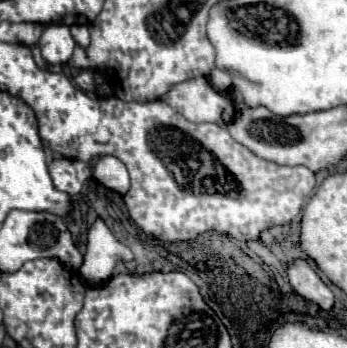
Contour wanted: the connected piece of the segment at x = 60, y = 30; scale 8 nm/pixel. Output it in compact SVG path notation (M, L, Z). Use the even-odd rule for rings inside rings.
M47 25L37 47L41 55L45 51L45 61L51 65L63 65L71 59L75 51L75 41L67 25Z

